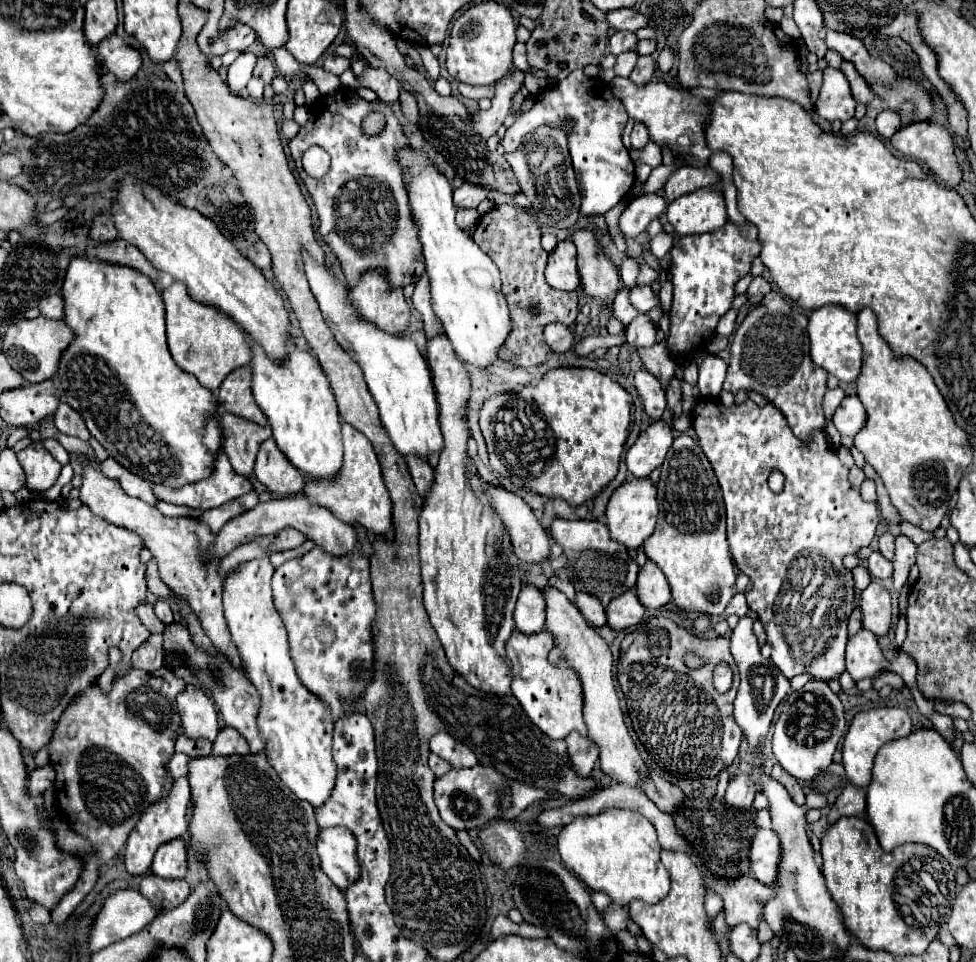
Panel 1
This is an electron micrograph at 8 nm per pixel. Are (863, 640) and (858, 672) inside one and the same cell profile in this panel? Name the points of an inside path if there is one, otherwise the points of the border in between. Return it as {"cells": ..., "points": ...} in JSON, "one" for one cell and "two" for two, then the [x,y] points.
{"cells":"one","points":[[857,658]]}

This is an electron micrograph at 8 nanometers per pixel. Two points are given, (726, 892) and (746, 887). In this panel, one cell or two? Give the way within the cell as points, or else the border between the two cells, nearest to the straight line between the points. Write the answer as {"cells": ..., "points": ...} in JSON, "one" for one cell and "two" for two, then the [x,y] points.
{"cells":"one","points":[[736,891]]}

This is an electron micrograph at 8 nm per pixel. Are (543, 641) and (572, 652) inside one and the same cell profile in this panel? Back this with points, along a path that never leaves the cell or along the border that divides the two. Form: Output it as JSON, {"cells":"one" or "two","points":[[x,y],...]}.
{"cells":"two","points":[[545,627],[555,637],[555,647],[550,653],[550,661],[552,663],[567,661],[576,670],[582,682],[584,692],[583,714],[588,730]]}

